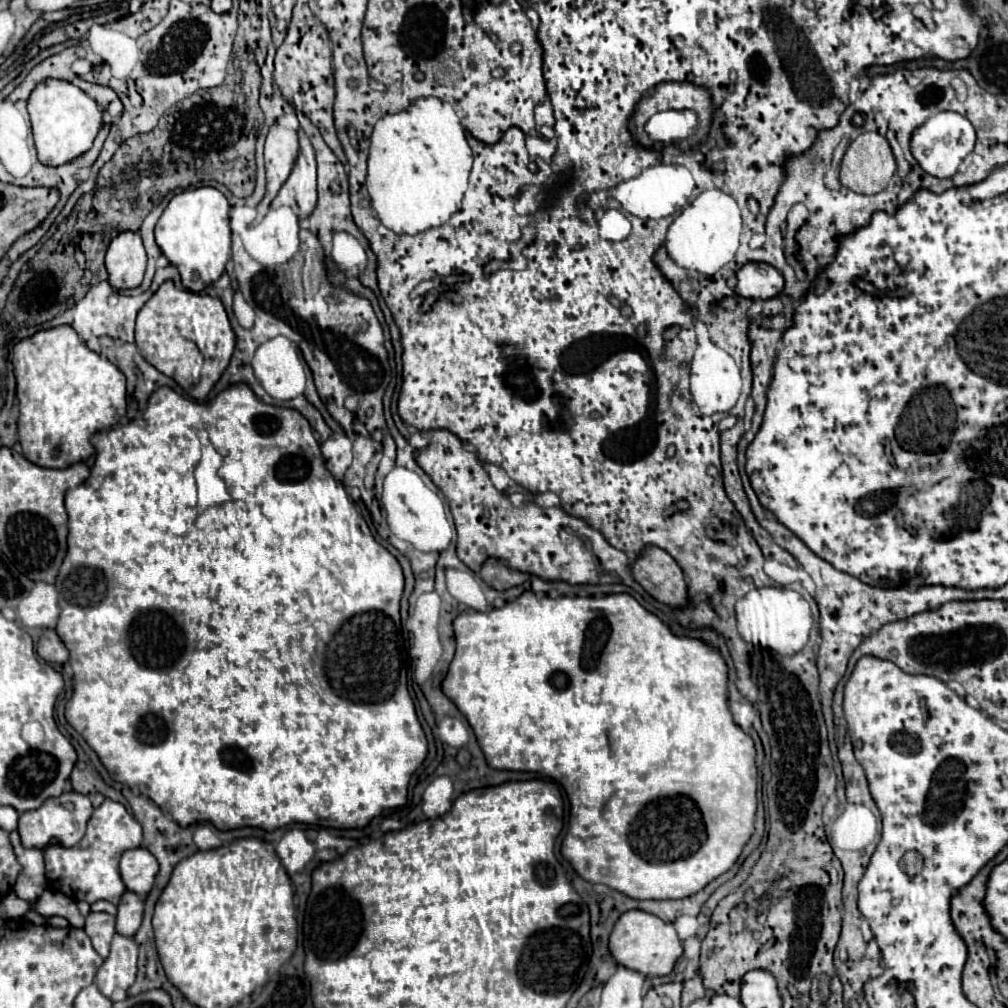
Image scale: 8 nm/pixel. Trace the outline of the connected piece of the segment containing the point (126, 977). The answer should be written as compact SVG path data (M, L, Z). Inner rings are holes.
M114 935L110 955L96 971L96 985L102 995L110 997L116 987L128 989L136 979L136 961L138 945L132 937Z

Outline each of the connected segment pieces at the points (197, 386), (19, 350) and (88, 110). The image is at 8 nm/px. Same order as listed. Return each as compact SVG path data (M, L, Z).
M166 281L138 313L136 345L150 365L172 377L192 399L202 401L228 367L236 335L220 299L176 289L172 281Z
M70 325L38 331L30 339L16 343L12 365L16 377L16 397L20 403L18 441L24 457L34 465L66 469L78 461L86 461L94 453L90 435L116 425L126 413L126 379L122 377L122 371L106 357L90 351Z
M46 79L32 91L28 113L34 131L34 145L42 165L64 165L86 153L102 127L102 109L82 89L62 79Z

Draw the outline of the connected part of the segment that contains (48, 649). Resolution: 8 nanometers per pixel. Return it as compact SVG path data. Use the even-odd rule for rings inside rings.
M44 629L42 637L36 645L36 653L48 663L66 663L68 661L68 649L62 645L62 641L54 629Z

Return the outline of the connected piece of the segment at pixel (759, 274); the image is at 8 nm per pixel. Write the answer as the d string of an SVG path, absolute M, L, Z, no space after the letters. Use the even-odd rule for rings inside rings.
M746 263L736 279L736 295L746 299L772 299L784 289L782 275L768 263Z

